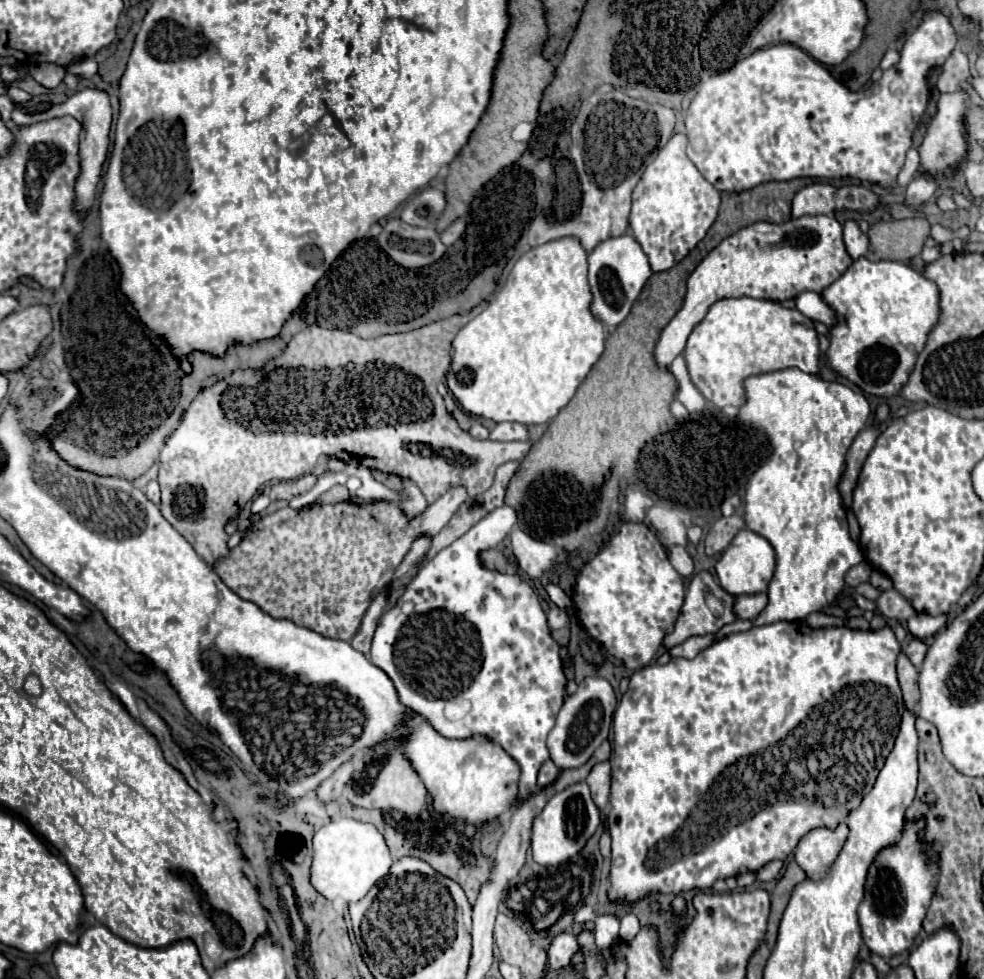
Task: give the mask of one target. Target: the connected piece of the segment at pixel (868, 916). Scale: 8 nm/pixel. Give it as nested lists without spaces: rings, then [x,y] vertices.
[[[925,818],[903,822],[903,834],[895,846],[885,846],[871,862],[865,882],[865,898],[859,906],[859,924],[867,948],[883,958],[905,952],[921,932],[921,924],[939,882],[939,852],[919,836],[927,826]]]

